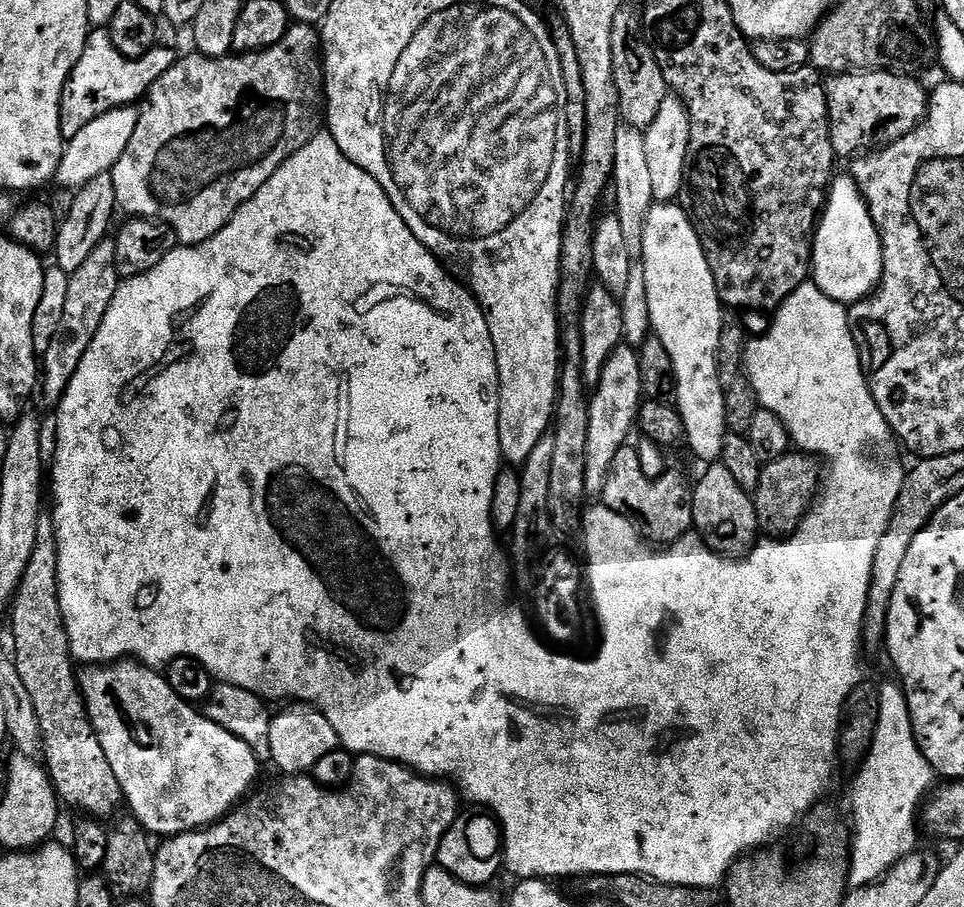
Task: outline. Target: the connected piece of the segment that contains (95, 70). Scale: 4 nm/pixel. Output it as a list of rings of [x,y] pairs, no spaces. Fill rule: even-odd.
[[[106,30],[89,31],[88,41],[82,50],[82,58],[74,66],[66,86],[62,90],[62,102],[60,103],[60,129],[65,141],[74,138],[82,126],[94,122],[102,114],[106,114],[115,108],[129,107],[136,99],[147,97],[148,90],[161,72],[170,70],[178,59],[178,53],[172,48],[159,49],[160,60],[156,54],[149,54],[131,60],[122,54],[114,46],[110,34]]]

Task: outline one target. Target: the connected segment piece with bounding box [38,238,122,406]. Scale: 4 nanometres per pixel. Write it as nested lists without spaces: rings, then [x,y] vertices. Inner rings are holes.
[[[112,238],[94,246],[90,258],[69,275],[65,313],[42,356],[42,371],[38,376],[39,395],[44,395],[45,402],[51,406],[59,405],[66,394],[66,386],[70,386],[70,378],[74,378],[86,350],[90,350],[90,342],[94,342],[94,334],[98,334],[98,326],[102,326],[102,318],[106,318],[106,310],[110,310],[110,302],[114,302],[114,294],[121,283],[122,277],[116,269],[116,241]]]

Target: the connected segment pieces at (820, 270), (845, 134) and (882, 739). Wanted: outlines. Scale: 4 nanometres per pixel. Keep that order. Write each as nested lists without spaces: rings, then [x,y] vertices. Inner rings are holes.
[[[837,175],[826,192],[826,203],[814,229],[810,276],[839,304],[851,306],[876,291],[882,272],[880,232],[870,218],[868,204],[851,175]]]
[[[853,70],[832,74],[824,84],[824,93],[828,103],[828,129],[832,139],[832,150],[837,157],[852,158],[865,150],[893,144],[914,131],[928,114],[929,89],[924,89],[918,81],[911,80],[908,74],[901,74],[896,70]]]
[[[881,695],[876,739],[861,764],[852,784],[850,880],[853,885],[867,886],[883,880],[903,856],[917,851],[916,818],[918,822],[922,801],[934,788],[932,767],[916,745],[907,696]]]

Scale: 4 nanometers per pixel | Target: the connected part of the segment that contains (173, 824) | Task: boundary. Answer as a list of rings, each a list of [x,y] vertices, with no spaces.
[[[125,658],[103,666],[88,666],[83,671],[78,676],[80,693],[84,695],[84,703],[88,705],[88,717],[94,726],[98,742],[102,742],[102,750],[106,750],[106,762],[110,762],[110,770],[114,770],[114,774],[118,778],[127,807],[132,807],[131,815],[139,820],[140,825],[153,837],[171,838],[181,836],[184,832],[207,828],[209,824],[215,824],[216,821],[224,819],[253,791],[252,783],[255,782],[262,764],[257,760],[251,746],[242,742],[242,738],[230,734],[230,730],[222,730],[222,726],[210,722],[203,711],[197,710],[182,698],[178,698],[178,694],[174,694],[174,690],[170,690],[167,679],[157,669],[148,668],[131,658]]]

